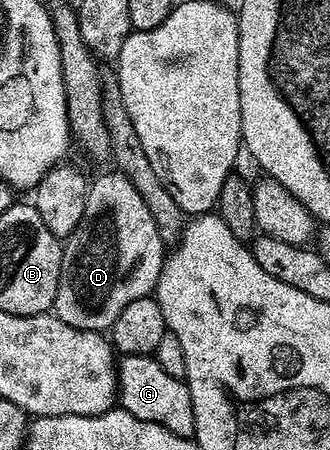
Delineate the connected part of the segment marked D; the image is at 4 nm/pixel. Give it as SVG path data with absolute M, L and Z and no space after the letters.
M109 170L105 176L89 183L82 222L78 222L78 226L63 241L62 247L64 257L54 315L70 326L91 332L103 333L111 329L118 314L122 314L122 310L126 310L130 302L149 295L155 289L160 271L164 269L166 245L158 234L154 214L150 214L146 202L142 202L142 194L134 190L134 182L130 182L130 178L115 170Z

